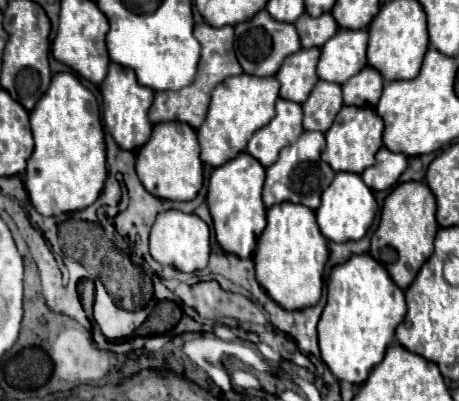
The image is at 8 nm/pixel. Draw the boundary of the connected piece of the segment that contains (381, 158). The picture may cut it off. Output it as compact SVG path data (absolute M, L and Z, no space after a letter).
M382 147L376 155L376 165L368 167L362 173L364 183L372 187L372 191L384 191L398 183L402 171L406 169L406 157L400 153L392 153L386 147Z

